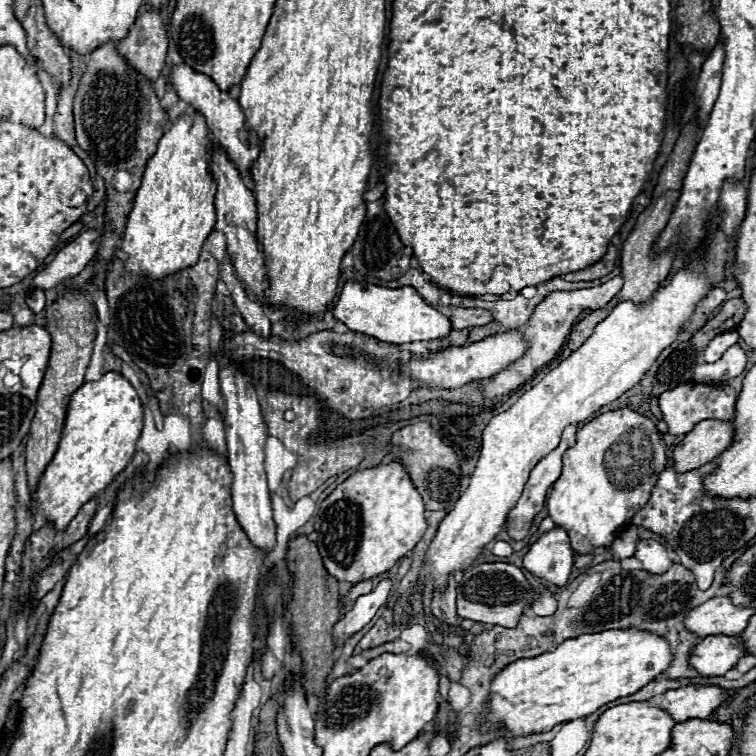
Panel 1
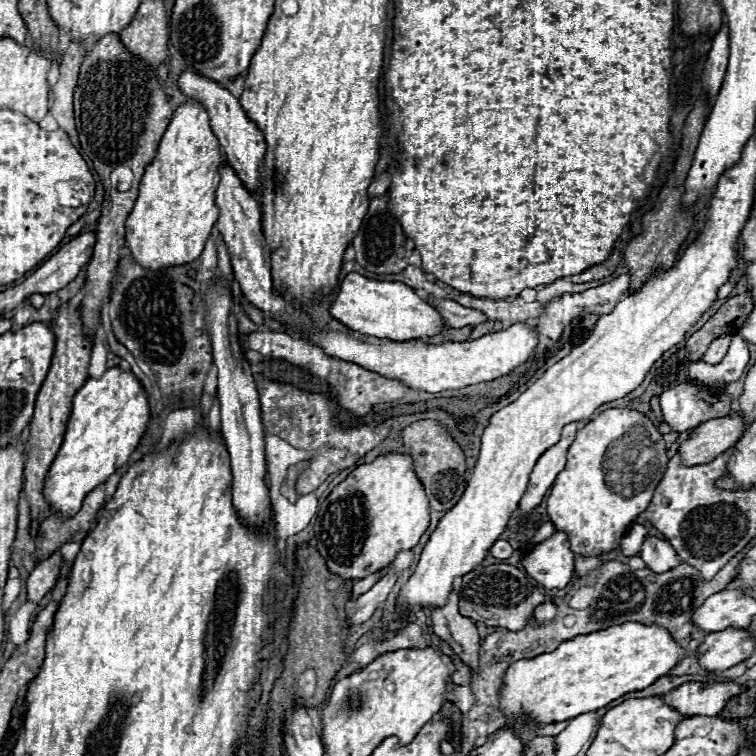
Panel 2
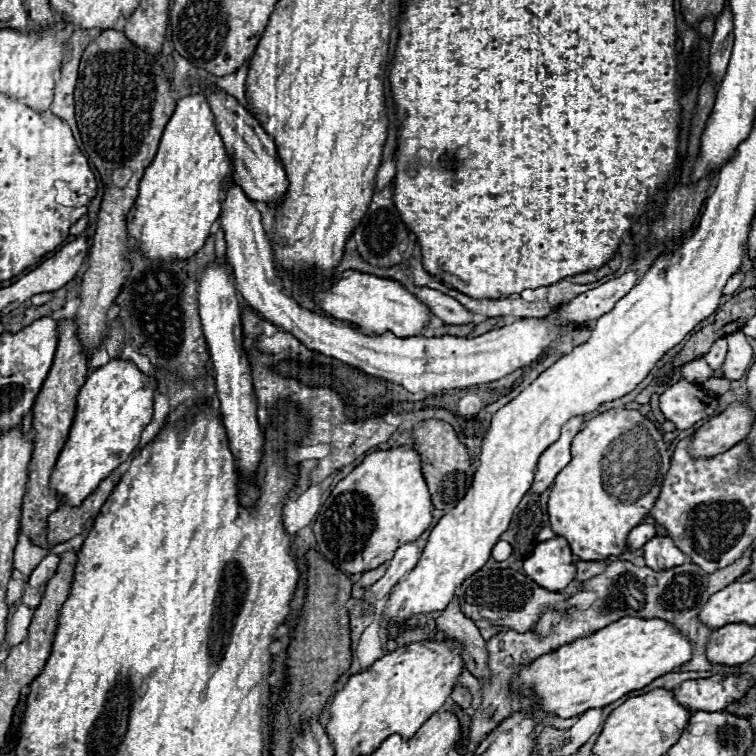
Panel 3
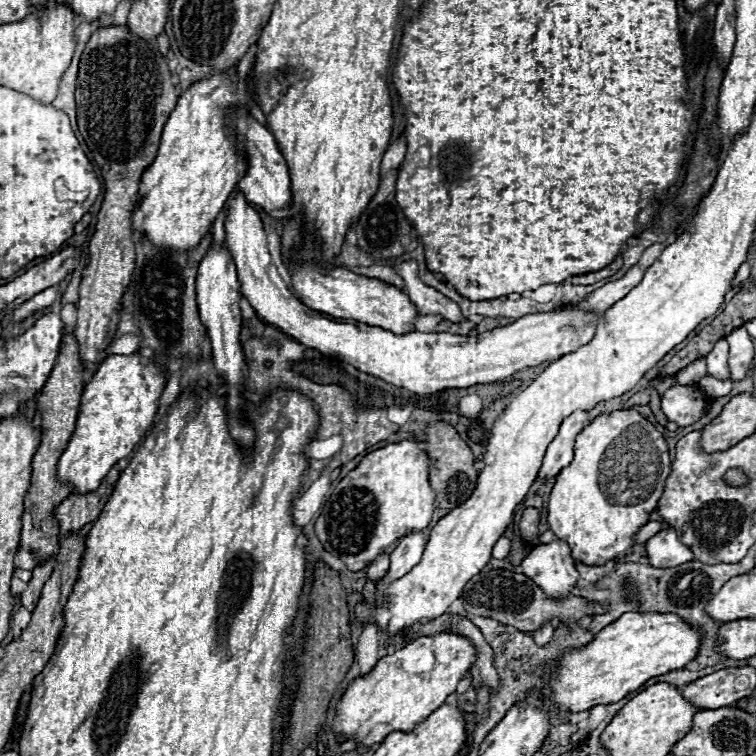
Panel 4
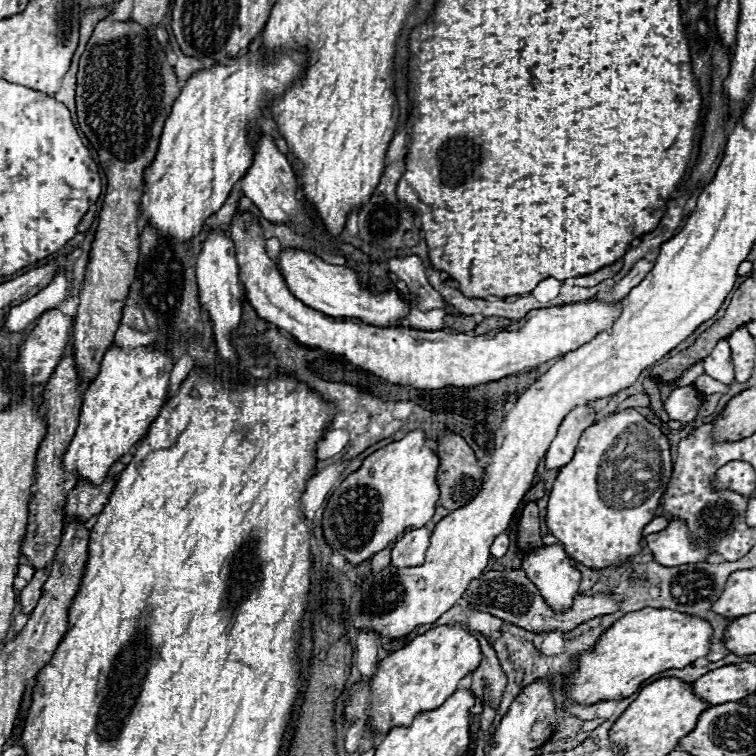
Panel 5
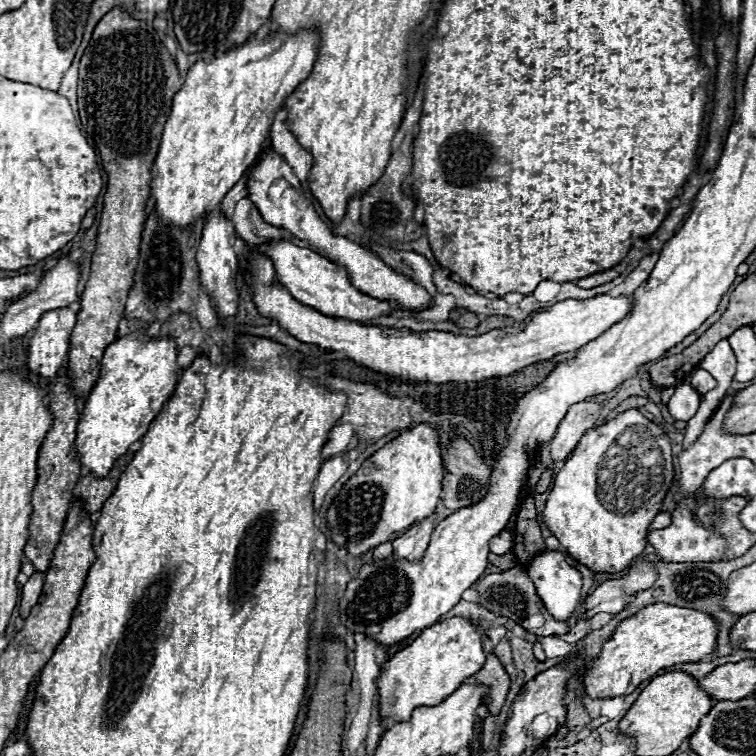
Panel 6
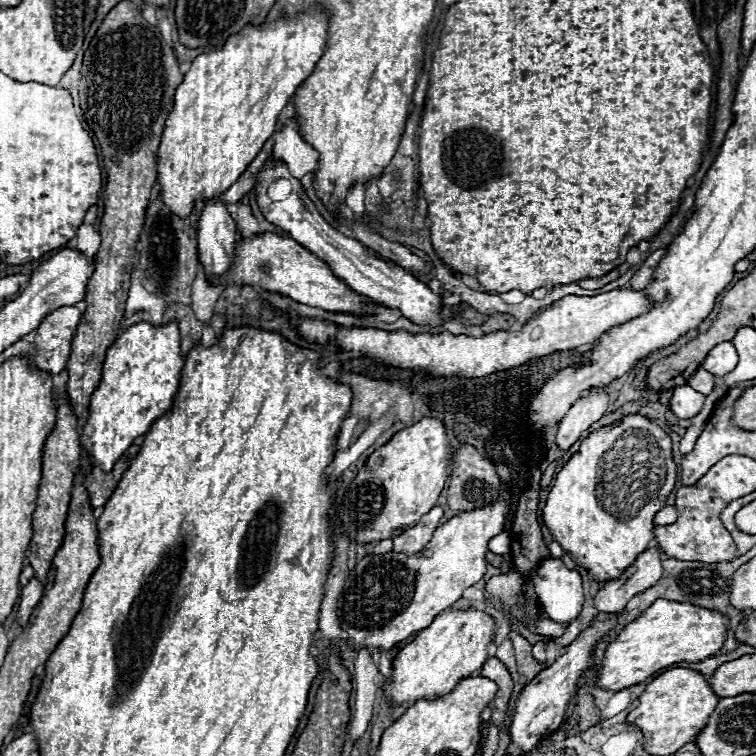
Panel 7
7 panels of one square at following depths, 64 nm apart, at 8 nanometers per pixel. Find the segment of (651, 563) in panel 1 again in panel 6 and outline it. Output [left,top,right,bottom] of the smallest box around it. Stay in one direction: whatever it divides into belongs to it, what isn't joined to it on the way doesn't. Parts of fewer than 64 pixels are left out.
[648,498,724,562]

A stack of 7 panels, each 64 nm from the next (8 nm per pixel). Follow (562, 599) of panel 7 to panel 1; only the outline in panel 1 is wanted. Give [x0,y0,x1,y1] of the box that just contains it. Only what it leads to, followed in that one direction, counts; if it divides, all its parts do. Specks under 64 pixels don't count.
[524,526,574,586]

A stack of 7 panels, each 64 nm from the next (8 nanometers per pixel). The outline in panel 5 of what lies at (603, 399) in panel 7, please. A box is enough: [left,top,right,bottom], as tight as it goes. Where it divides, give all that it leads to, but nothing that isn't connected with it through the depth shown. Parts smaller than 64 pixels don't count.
[546,406,596,470]

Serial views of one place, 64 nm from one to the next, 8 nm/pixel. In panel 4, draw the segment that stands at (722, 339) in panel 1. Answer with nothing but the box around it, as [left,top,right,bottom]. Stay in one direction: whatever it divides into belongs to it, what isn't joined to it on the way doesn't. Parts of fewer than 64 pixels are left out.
[706,340,730,378]

